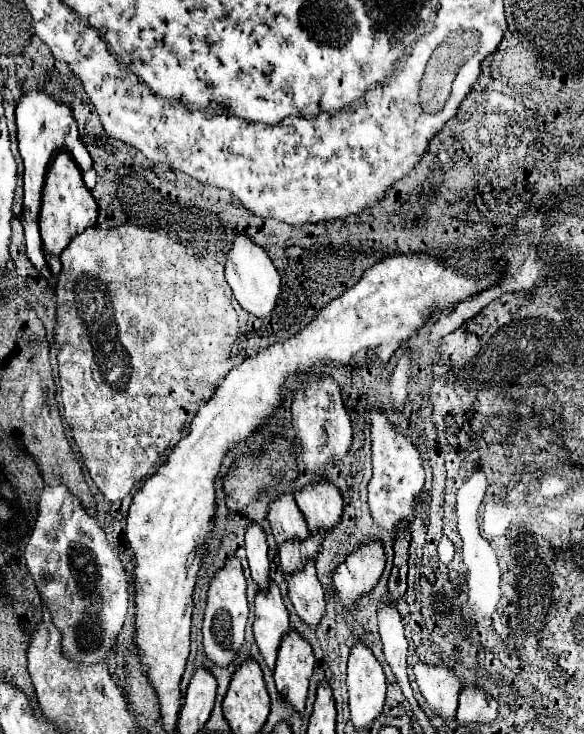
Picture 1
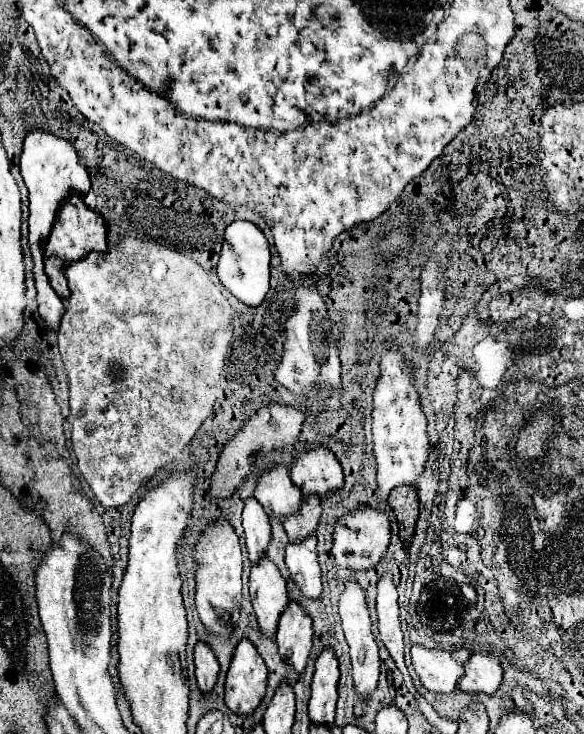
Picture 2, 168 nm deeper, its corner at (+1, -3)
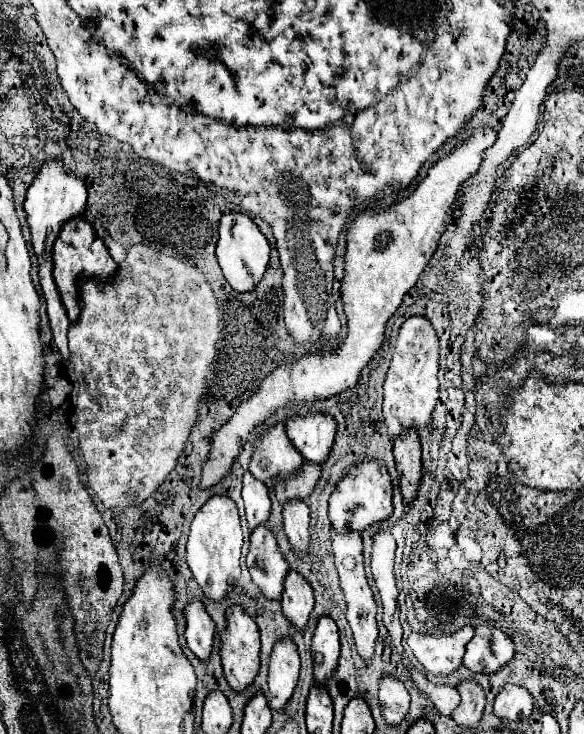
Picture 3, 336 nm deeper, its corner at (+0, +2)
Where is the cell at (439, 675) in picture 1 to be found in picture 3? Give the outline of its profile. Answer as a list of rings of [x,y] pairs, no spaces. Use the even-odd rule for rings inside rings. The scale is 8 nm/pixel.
[[[464,626],[454,634],[428,636],[412,632],[408,646],[416,660],[434,676],[448,676],[460,668],[466,644],[472,640],[474,628]]]

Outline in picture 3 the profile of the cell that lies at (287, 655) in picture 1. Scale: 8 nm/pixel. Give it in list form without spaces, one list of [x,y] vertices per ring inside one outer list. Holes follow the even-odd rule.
[[[290,570],[284,580],[282,614],[298,632],[304,632],[312,608],[314,608],[312,586],[296,570]]]

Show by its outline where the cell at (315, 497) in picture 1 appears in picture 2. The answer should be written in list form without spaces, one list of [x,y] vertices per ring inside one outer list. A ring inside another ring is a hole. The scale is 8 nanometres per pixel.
[[[309,447],[307,451],[293,457],[291,479],[303,495],[327,495],[333,489],[341,489],[343,471],[335,455],[323,447]]]

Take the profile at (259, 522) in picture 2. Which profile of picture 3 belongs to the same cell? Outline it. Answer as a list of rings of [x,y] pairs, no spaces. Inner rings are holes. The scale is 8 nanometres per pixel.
[[[250,472],[244,474],[244,488],[242,488],[242,498],[246,506],[246,520],[250,530],[264,526],[270,518],[270,498],[268,498],[268,488],[256,480]]]

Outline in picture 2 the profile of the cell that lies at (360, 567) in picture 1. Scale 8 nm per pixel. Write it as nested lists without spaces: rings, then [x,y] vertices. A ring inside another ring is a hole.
[[[369,505],[339,517],[335,531],[333,531],[333,557],[337,565],[353,569],[353,571],[363,571],[371,569],[375,563],[381,561],[389,547],[389,517],[383,511],[371,509]]]

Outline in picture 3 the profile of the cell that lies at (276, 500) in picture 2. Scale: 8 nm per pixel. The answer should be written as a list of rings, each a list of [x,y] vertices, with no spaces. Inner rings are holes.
[[[276,424],[256,442],[250,472],[268,488],[274,488],[280,480],[294,476],[302,464],[304,458],[290,444],[284,424]]]

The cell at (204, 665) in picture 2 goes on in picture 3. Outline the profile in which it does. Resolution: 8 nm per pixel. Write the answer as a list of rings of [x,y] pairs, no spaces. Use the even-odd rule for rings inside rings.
[[[194,600],[186,606],[186,642],[188,648],[194,652],[194,656],[202,662],[206,662],[212,654],[214,644],[214,622],[206,614],[202,602]]]

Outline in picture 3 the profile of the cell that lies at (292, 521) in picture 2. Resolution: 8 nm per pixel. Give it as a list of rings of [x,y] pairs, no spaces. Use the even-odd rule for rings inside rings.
[[[304,462],[302,470],[296,476],[292,476],[292,478],[282,480],[280,484],[276,484],[276,488],[274,488],[276,498],[278,498],[278,502],[282,506],[288,504],[288,502],[292,502],[292,500],[306,502],[310,498],[312,490],[316,488],[318,480],[320,480],[320,466]]]

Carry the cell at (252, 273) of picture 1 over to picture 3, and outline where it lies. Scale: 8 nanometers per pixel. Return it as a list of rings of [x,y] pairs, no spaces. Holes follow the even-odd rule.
[[[228,212],[220,220],[218,228],[218,244],[216,244],[216,256],[222,268],[224,278],[236,292],[252,292],[256,284],[264,278],[264,272],[268,268],[270,260],[270,246],[266,236],[258,230],[258,226],[240,212]]]

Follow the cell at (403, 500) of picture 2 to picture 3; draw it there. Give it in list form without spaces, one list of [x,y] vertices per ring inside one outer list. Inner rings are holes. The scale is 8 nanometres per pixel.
[[[408,432],[394,440],[396,470],[400,474],[400,490],[404,504],[412,504],[422,482],[422,460],[420,460],[420,440],[416,432]]]

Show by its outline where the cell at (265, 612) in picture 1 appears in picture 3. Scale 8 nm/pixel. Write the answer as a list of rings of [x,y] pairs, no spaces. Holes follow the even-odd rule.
[[[260,526],[252,532],[246,564],[264,598],[280,600],[284,592],[284,578],[290,568],[278,550],[274,534],[266,526]]]

